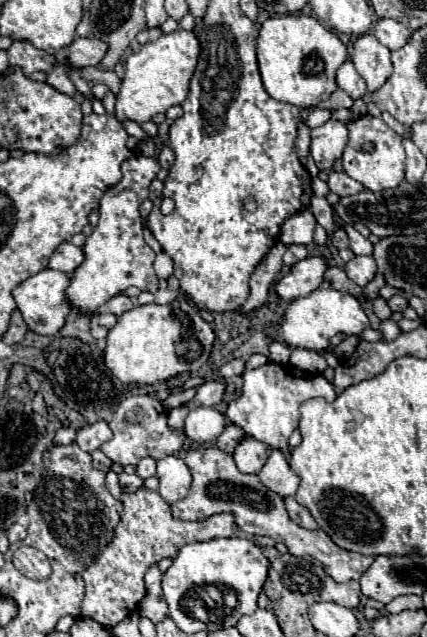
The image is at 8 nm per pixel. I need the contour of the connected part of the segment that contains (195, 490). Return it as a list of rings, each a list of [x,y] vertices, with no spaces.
[[[204,445],[202,449],[188,451],[184,457],[184,463],[188,465],[188,469],[192,473],[192,485],[190,485],[190,493],[184,499],[170,505],[174,519],[202,521],[202,519],[208,519],[210,515],[216,515],[216,513],[232,513],[234,523],[244,533],[268,535],[276,543],[284,543],[292,555],[302,557],[302,559],[310,559],[312,563],[322,565],[324,571],[338,583],[346,583],[352,579],[358,581],[360,575],[374,561],[374,557],[366,557],[366,555],[360,555],[354,551],[340,549],[322,529],[310,531],[310,529],[298,527],[298,523],[294,523],[288,517],[288,511],[284,507],[284,499],[278,493],[264,487],[260,483],[258,475],[240,473],[232,455],[220,451],[216,445]]]

